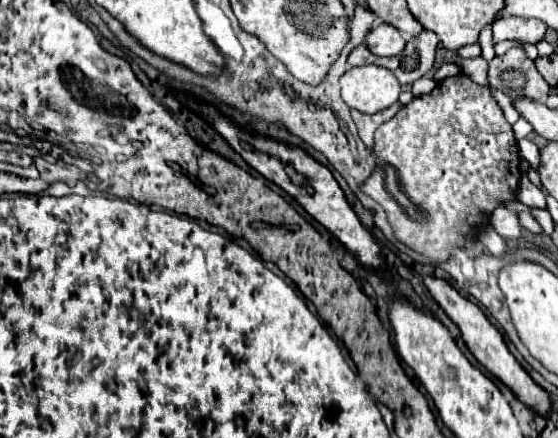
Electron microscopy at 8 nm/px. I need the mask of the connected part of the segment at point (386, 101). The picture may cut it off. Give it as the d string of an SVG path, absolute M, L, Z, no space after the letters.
M367 64L347 70L341 78L341 98L349 108L375 114L399 100L401 84L395 74L383 66Z

